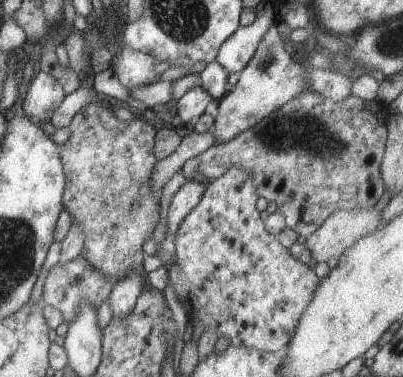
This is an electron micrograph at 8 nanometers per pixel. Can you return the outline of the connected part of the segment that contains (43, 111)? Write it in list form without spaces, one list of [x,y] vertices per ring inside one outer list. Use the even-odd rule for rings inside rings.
[[[38,70],[27,91],[23,114],[27,114],[31,122],[35,122],[39,127],[41,124],[51,123],[53,112],[65,100],[65,96],[65,90],[51,74]]]

